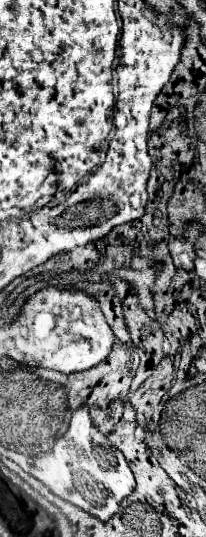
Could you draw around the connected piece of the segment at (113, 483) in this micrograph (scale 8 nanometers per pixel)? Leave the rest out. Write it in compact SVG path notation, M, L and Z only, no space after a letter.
M88 405L74 409L68 431L54 443L50 451L34 457L18 453L18 465L26 473L32 473L36 479L40 479L52 493L82 507L102 521L108 521L114 513L118 513L120 501L134 491L134 475L128 461L108 441L108 437L96 429Z

